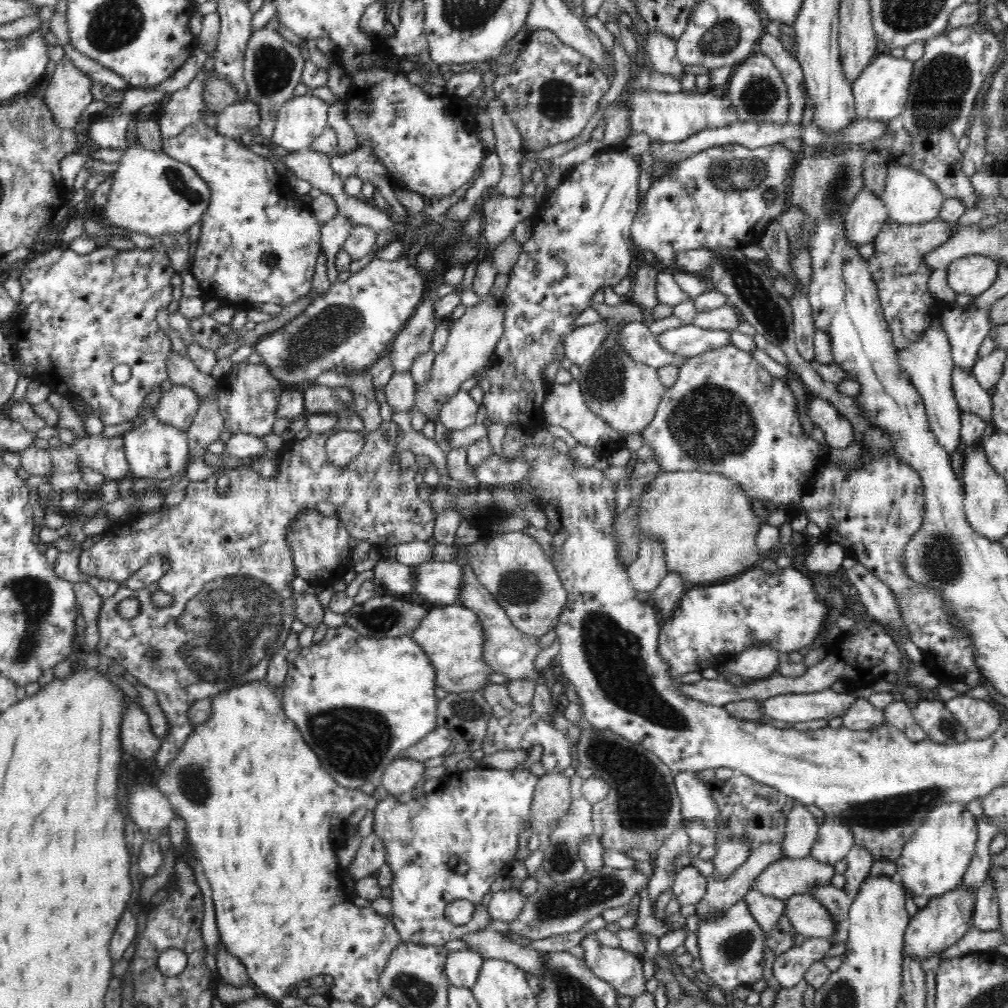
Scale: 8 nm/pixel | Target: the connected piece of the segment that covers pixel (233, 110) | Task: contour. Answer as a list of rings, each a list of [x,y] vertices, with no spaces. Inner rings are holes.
[[[246,96],[246,100],[234,102],[226,106],[218,114],[218,123],[214,130],[222,136],[227,136],[236,141],[245,132],[249,132],[253,127],[260,124],[258,106]]]

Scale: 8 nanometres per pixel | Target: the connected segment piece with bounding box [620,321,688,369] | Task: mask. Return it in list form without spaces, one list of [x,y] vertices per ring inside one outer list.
[[[637,321],[626,323],[620,330],[620,345],[630,355],[630,359],[656,369],[668,364],[680,368],[684,362],[688,362],[688,357],[664,351],[646,324]]]

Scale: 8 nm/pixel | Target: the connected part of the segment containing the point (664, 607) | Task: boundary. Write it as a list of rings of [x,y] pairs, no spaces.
[[[668,572],[662,579],[660,586],[654,590],[653,605],[664,616],[664,622],[672,618],[672,612],[679,606],[683,598],[686,582],[677,572]]]

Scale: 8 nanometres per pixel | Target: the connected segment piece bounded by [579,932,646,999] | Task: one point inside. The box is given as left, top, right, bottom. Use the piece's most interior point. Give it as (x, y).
(622, 970)

